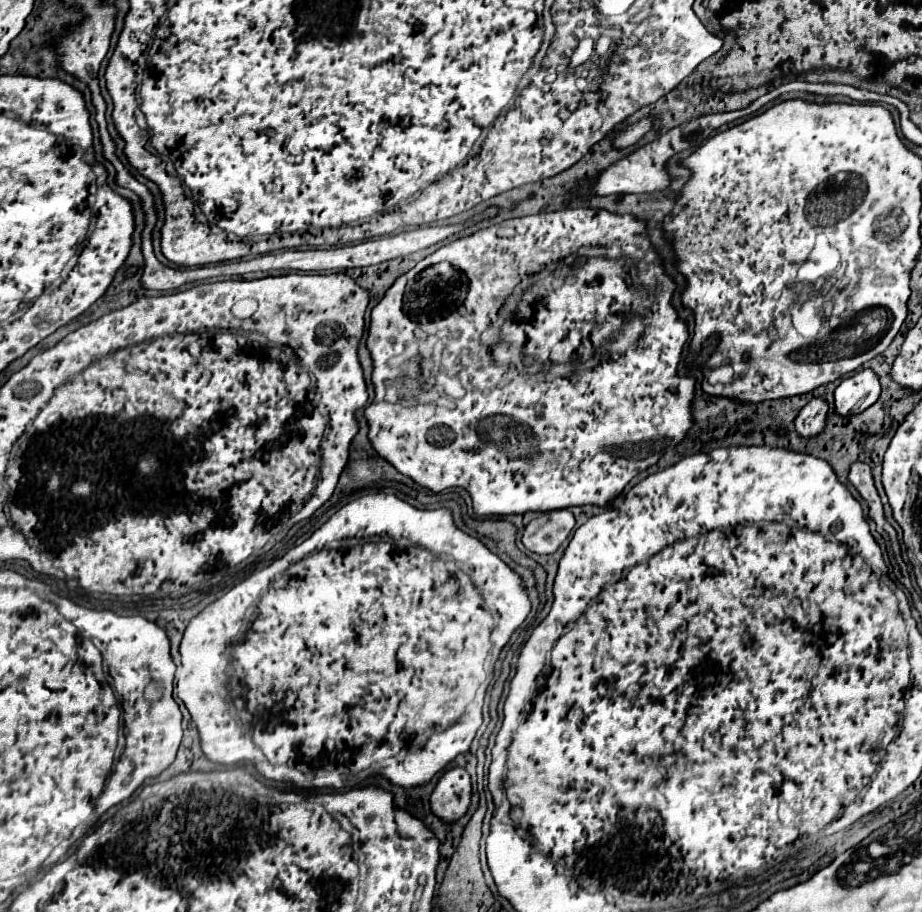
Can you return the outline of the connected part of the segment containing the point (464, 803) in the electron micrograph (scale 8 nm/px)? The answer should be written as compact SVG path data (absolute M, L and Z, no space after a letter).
M451 768L439 778L431 794L431 812L439 820L451 824L467 814L471 806L471 796L473 788L465 768Z

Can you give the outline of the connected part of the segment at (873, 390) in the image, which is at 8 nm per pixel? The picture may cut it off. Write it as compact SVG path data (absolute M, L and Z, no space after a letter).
M861 370L835 388L835 412L841 416L859 414L881 396L881 382L873 370Z

